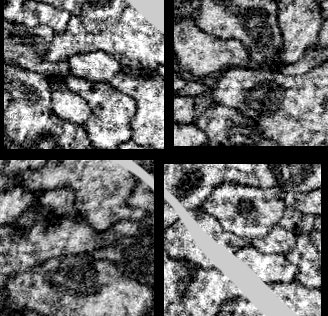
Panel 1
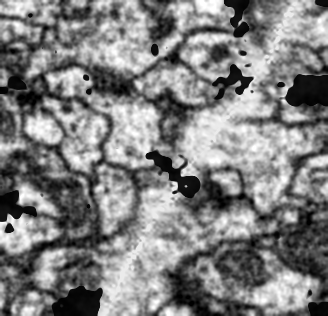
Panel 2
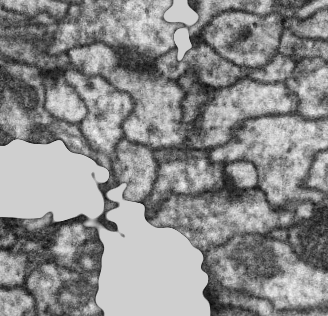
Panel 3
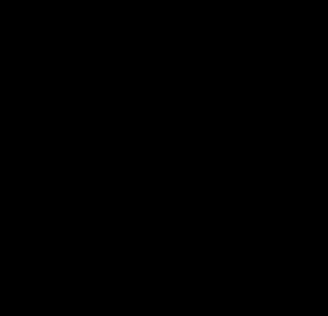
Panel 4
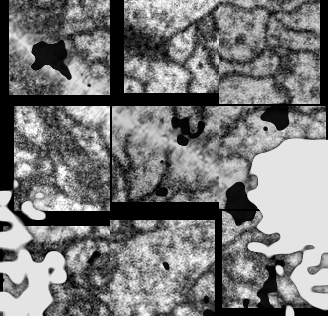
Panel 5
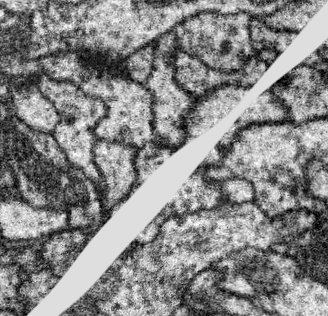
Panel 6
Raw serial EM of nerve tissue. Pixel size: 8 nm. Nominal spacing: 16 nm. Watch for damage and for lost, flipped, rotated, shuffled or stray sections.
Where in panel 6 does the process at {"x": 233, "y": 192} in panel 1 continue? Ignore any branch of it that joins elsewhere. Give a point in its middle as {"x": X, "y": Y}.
{"x": 223, "y": 42}

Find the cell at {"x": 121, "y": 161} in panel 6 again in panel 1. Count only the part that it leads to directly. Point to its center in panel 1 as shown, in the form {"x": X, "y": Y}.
{"x": 300, "y": 17}

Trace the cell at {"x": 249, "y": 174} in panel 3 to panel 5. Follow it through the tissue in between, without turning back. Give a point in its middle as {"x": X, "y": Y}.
{"x": 233, "y": 171}

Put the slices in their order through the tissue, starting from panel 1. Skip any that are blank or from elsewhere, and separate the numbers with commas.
1, 2, 3, 5, 6

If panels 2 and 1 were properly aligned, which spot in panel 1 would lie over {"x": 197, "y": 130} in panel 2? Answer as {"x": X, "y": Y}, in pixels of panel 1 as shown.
{"x": 206, "y": 291}

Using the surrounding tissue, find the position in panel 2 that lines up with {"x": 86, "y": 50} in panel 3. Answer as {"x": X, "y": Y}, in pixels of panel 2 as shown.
{"x": 62, "y": 73}

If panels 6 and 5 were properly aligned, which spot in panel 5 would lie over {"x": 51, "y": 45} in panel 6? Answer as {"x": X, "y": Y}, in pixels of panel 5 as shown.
{"x": 86, "y": 22}

